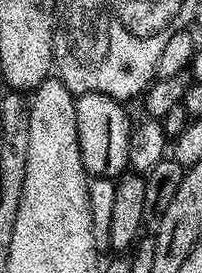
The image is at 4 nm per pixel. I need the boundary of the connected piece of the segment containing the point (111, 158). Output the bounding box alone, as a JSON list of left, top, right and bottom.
[75,93,132,179]

